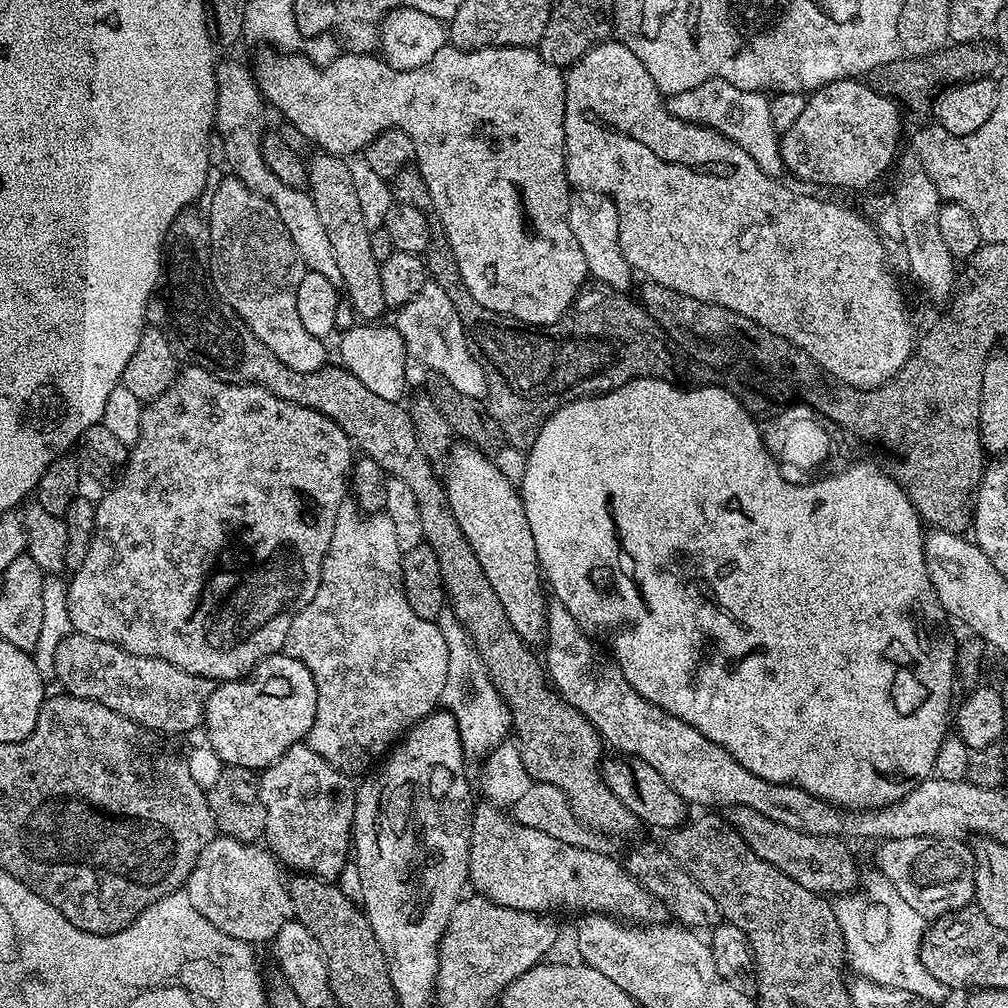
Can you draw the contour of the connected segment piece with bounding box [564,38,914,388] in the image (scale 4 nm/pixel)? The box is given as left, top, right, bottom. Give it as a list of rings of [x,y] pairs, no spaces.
[[[609,38],[603,44],[595,44],[581,60],[577,60],[571,68],[567,69],[564,78],[564,93],[566,94],[566,110],[564,111],[564,169],[568,175],[569,185],[576,190],[591,190],[593,192],[603,192],[614,202],[616,213],[618,214],[618,234],[617,240],[620,242],[620,253],[624,255],[625,260],[637,273],[645,272],[643,275],[650,280],[656,280],[662,286],[670,286],[670,290],[686,294],[690,298],[698,298],[702,302],[710,302],[718,306],[726,306],[726,310],[734,310],[738,314],[746,314],[746,318],[750,318],[754,322],[758,322],[758,326],[766,326],[766,330],[770,330],[774,334],[778,334],[782,338],[786,338],[795,346],[801,348],[804,353],[812,360],[813,365],[817,369],[825,368],[832,380],[839,382],[841,385],[848,385],[856,388],[877,388],[886,383],[890,378],[894,378],[894,374],[898,374],[898,370],[902,370],[902,366],[908,361],[908,355],[912,353],[914,347],[914,335],[912,336],[912,320],[908,317],[908,308],[904,305],[904,296],[896,289],[896,280],[888,273],[888,264],[884,261],[884,244],[881,233],[875,224],[868,219],[867,216],[856,212],[852,208],[843,208],[840,204],[831,204],[828,200],[819,200],[816,196],[807,196],[804,192],[795,192],[792,188],[787,188],[777,177],[767,176],[758,166],[758,162],[754,162],[754,158],[750,158],[750,154],[746,154],[746,150],[742,150],[742,146],[738,146],[730,138],[726,138],[721,132],[716,132],[713,128],[706,128],[702,124],[691,124],[684,122],[682,118],[674,118],[674,114],[670,114],[666,107],[665,97],[658,90],[658,86],[654,82],[654,78],[650,78],[650,74],[646,71],[646,66],[642,66],[642,62],[638,62],[638,57],[634,54],[634,50],[630,50],[619,40]]]

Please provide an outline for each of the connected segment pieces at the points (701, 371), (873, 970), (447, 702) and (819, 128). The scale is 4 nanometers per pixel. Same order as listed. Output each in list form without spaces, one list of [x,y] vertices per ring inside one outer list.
[[[409,166],[403,168],[391,181],[392,195],[401,204],[409,204],[422,214],[426,214],[426,222],[430,222],[430,238],[426,253],[426,271],[431,283],[446,290],[446,298],[454,306],[458,318],[472,345],[476,359],[484,366],[484,383],[486,385],[486,407],[488,413],[502,426],[505,441],[511,447],[527,450],[538,438],[540,428],[562,406],[575,400],[584,400],[588,396],[600,396],[603,392],[612,392],[631,380],[669,380],[677,386],[716,386],[721,383],[720,372],[716,368],[704,367],[690,362],[690,357],[671,340],[662,329],[650,318],[650,314],[631,295],[616,292],[603,286],[588,286],[573,300],[571,306],[564,311],[562,318],[553,324],[539,325],[538,330],[525,326],[518,320],[498,314],[494,310],[486,310],[466,290],[462,282],[462,274],[458,270],[458,262],[454,258],[454,250],[448,241],[446,230],[442,226],[442,218],[438,218],[438,209],[434,206],[434,198],[430,198],[430,190],[424,181],[423,171]]]
[[[873,872],[865,882],[863,879],[858,889],[841,895],[837,900],[839,901],[835,901],[833,908],[835,917],[838,918],[839,929],[842,930],[845,955],[851,969],[853,966],[857,970],[857,975],[875,984],[886,985],[888,988],[906,990],[908,993],[922,997],[929,1005],[942,1004],[952,996],[952,989],[945,983],[939,982],[938,978],[934,978],[921,962],[921,940],[928,929],[927,919],[903,901],[902,894],[899,894],[885,876]]]
[[[445,610],[441,612],[438,623],[448,651],[448,673],[442,704],[456,720],[465,761],[483,762],[499,744],[505,743],[513,731],[512,711],[498,694],[475,642],[468,637],[468,631],[460,625],[456,615]]]
[[[859,79],[835,80],[816,89],[808,96],[806,110],[780,136],[780,153],[785,169],[800,180],[825,184],[828,188],[864,188],[872,184],[892,164],[896,156],[896,142],[900,138],[900,112],[895,100],[879,96],[867,83]]]

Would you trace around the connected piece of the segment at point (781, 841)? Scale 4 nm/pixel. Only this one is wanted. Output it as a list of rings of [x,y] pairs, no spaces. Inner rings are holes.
[[[746,806],[727,809],[726,819],[734,826],[734,830],[738,830],[738,834],[742,834],[746,846],[750,846],[750,850],[754,850],[762,862],[778,866],[778,870],[794,878],[798,886],[806,886],[806,890],[821,894],[844,894],[857,887],[856,860],[851,850],[844,845],[847,843],[843,839],[815,836],[790,826],[782,826],[782,822],[774,822],[774,818],[766,818],[766,814],[758,814],[758,810],[750,810]]]

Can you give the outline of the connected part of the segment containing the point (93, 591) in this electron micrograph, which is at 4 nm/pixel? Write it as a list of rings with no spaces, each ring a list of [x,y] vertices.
[[[195,366],[181,367],[171,386],[162,395],[147,401],[142,409],[140,433],[136,443],[131,445],[128,465],[125,468],[123,465],[115,481],[116,488],[95,501],[94,526],[90,529],[86,558],[82,566],[71,573],[72,580],[67,581],[68,623],[72,632],[110,642],[130,654],[165,660],[178,666],[178,670],[186,670],[195,676],[205,676],[213,682],[239,680],[287,645],[294,618],[318,590],[320,567],[350,484],[353,442],[334,421],[318,410],[286,402],[262,386],[222,382],[214,378],[214,374]]]

